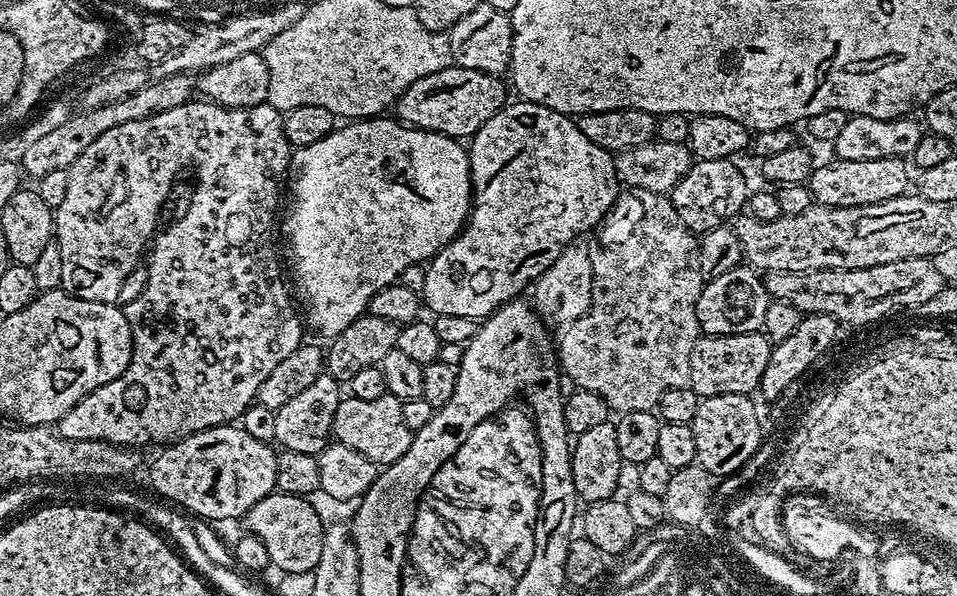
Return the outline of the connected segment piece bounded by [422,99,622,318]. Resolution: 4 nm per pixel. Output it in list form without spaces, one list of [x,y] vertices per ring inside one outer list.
[[[517,99],[516,104],[505,103],[504,107],[497,110],[494,118],[486,122],[477,132],[470,137],[467,145],[468,173],[472,176],[472,206],[468,213],[467,221],[460,233],[449,244],[445,244],[431,260],[427,261],[425,274],[425,288],[422,293],[423,303],[435,315],[460,315],[471,318],[487,318],[496,309],[501,308],[509,300],[519,297],[520,292],[529,287],[543,272],[558,258],[558,254],[569,244],[573,243],[583,232],[588,232],[612,207],[616,204],[616,195],[622,192],[622,185],[616,176],[616,161],[613,153],[607,152],[602,146],[594,146],[586,134],[582,134],[579,123],[571,116],[564,116],[560,112],[550,110],[541,104],[529,100]]]

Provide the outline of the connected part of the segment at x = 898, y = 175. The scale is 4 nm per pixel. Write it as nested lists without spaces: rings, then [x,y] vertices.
[[[829,158],[825,164],[817,163],[813,167],[806,186],[812,191],[813,201],[827,208],[866,206],[905,195],[910,188],[910,172],[908,176],[907,167],[909,165],[903,159],[874,158],[870,162],[850,162]]]

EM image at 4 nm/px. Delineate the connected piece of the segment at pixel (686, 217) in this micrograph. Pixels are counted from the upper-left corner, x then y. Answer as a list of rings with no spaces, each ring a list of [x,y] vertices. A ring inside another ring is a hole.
[[[735,159],[727,160],[696,160],[690,170],[674,186],[670,199],[674,210],[678,210],[678,218],[693,234],[706,230],[714,230],[718,226],[735,221],[745,211],[750,195],[748,180],[740,173]]]

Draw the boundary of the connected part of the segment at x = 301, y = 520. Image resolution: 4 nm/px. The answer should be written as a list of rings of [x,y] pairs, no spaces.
[[[277,490],[262,498],[262,502],[258,502],[242,517],[242,524],[248,527],[245,529],[266,542],[272,564],[278,566],[280,572],[315,572],[318,558],[322,558],[322,538],[326,524],[320,521],[312,502],[303,496],[291,496]]]

